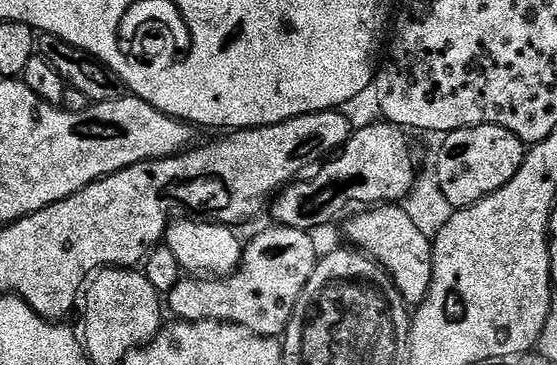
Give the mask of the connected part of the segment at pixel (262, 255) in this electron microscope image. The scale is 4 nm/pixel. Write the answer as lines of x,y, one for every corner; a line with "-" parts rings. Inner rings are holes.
269,226
253,241
244,245
241,264
230,276
220,278
182,278
167,294
167,308
174,312
181,322
194,324
204,320
214,320
220,324
237,324
241,328
255,333
257,336
270,338
284,337
287,326
293,317
297,299
303,294
311,274
317,268
319,251
313,245
314,237
303,230

